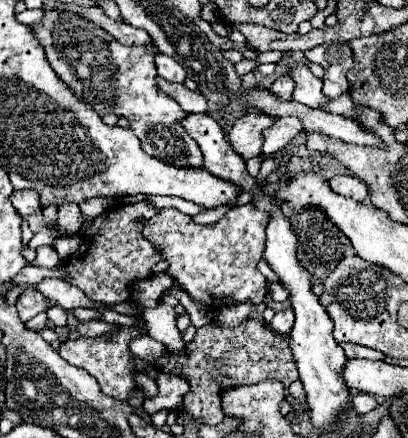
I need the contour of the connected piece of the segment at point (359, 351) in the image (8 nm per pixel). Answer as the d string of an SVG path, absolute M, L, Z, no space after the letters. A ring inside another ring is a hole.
M344 342L340 344L346 352L348 358L366 358L366 360L382 360L384 354L378 352L378 350L372 350L372 348L366 348L366 346L360 346L360 344L350 344L350 342Z

